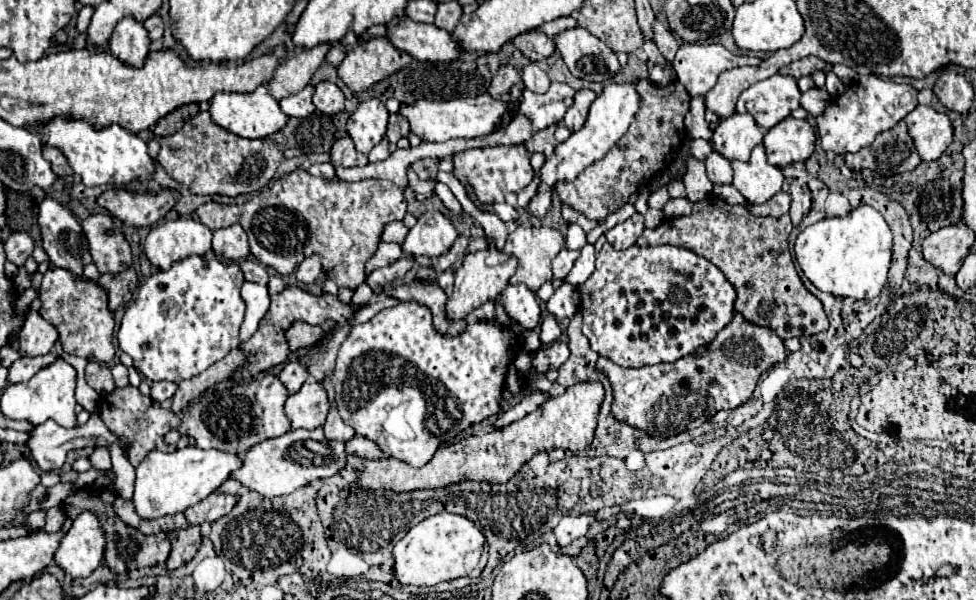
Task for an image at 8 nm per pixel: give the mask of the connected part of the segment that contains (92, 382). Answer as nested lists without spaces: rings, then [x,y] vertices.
[[[89,360],[85,368],[85,380],[97,394],[109,394],[109,390],[115,390],[111,370],[105,364],[99,366],[95,360]]]

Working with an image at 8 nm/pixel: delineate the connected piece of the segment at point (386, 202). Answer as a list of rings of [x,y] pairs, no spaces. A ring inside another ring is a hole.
[[[297,168],[295,172],[291,172],[291,174],[287,174],[287,176],[283,176],[283,178],[279,178],[277,182],[273,182],[271,186],[267,186],[267,188],[263,188],[259,194],[255,194],[253,196],[253,200],[251,202],[247,202],[247,204],[243,204],[243,206],[237,206],[237,204],[203,204],[203,206],[199,206],[197,210],[195,210],[195,214],[199,216],[199,222],[201,224],[205,224],[211,232],[215,232],[215,230],[219,230],[219,228],[225,228],[225,226],[233,226],[233,224],[241,224],[243,226],[243,230],[247,232],[247,236],[249,236],[249,248],[251,248],[251,256],[257,260],[257,262],[261,262],[263,266],[271,266],[273,270],[277,270],[279,274],[291,274],[307,256],[311,256],[311,254],[317,254],[319,258],[321,258],[321,266],[323,266],[323,274],[327,276],[327,278],[331,278],[339,288],[351,288],[351,290],[355,290],[355,288],[359,288],[363,282],[365,282],[365,262],[375,254],[375,250],[377,250],[377,244],[379,244],[379,240],[381,240],[381,230],[383,230],[383,226],[387,224],[387,222],[391,222],[391,220],[403,220],[403,216],[405,216],[405,210],[407,208],[407,204],[405,204],[405,198],[403,198],[403,192],[393,184],[393,182],[389,182],[389,180],[361,180],[361,182],[345,182],[345,180],[339,180],[339,178],[335,178],[335,180],[329,180],[329,182],[325,182],[323,178],[317,178],[317,176],[311,176],[309,172],[305,172],[303,168]]]

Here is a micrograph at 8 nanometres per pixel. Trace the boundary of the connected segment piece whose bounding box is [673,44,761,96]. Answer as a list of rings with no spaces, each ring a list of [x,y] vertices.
[[[683,44],[677,50],[677,56],[673,60],[673,70],[677,80],[685,86],[685,90],[691,96],[705,96],[715,84],[721,72],[739,68],[739,66],[757,66],[761,60],[755,56],[741,56],[741,54],[731,54],[725,50],[721,44]]]

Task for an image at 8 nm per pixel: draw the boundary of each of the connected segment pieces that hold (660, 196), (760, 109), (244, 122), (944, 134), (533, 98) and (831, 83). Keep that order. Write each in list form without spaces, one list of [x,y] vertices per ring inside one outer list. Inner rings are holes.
[[[659,188],[657,192],[653,192],[651,196],[649,196],[649,200],[647,200],[647,204],[649,204],[649,208],[663,208],[665,206],[665,202],[669,200],[669,194],[667,194],[667,188]]]
[[[775,74],[767,80],[761,80],[749,86],[737,100],[737,113],[749,112],[761,130],[773,128],[777,122],[791,116],[799,108],[801,92],[797,80],[791,76]]]
[[[259,84],[255,92],[249,94],[229,94],[229,92],[219,92],[211,98],[211,108],[209,114],[213,122],[217,122],[221,128],[241,136],[241,138],[267,138],[275,132],[279,132],[289,116],[281,112],[279,102],[269,94],[267,84]]]
[[[917,106],[905,116],[909,136],[921,156],[921,160],[937,160],[953,140],[953,126],[947,114],[933,110],[931,106]]]
[[[551,82],[545,94],[533,94],[525,90],[523,100],[519,104],[519,112],[525,114],[533,122],[533,130],[539,132],[563,120],[567,108],[573,102],[573,94],[575,90],[563,82]]]
[[[829,72],[829,74],[827,74],[827,78],[829,78],[829,80],[827,80],[827,86],[825,86],[825,88],[827,88],[827,92],[829,92],[833,98],[835,98],[835,96],[845,94],[847,86],[845,86],[845,84],[843,84],[843,82],[833,74],[833,72]]]

